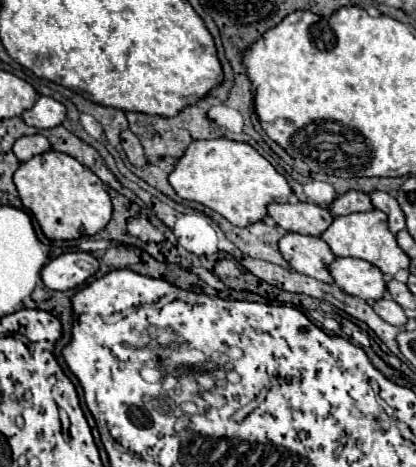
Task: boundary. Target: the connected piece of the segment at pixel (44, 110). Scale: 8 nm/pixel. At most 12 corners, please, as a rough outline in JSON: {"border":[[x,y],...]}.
{"border":[[38,97],[20,117],[26,125],[48,129],[66,119],[66,107]]}

